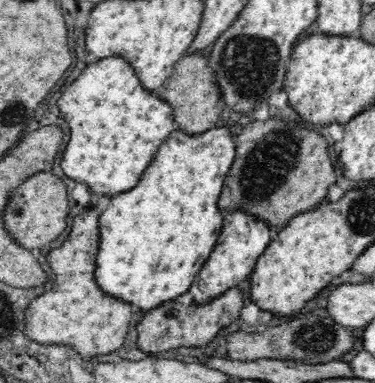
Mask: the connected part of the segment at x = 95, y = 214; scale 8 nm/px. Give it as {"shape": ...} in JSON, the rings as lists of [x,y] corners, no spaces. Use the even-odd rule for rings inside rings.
{"shape":[[[94,202],[96,208],[86,208],[82,216],[73,218],[68,240],[46,255],[54,281],[26,309],[26,336],[30,340],[73,348],[84,360],[116,352],[124,344],[134,311],[131,304],[106,294],[95,283],[102,204]]]}

